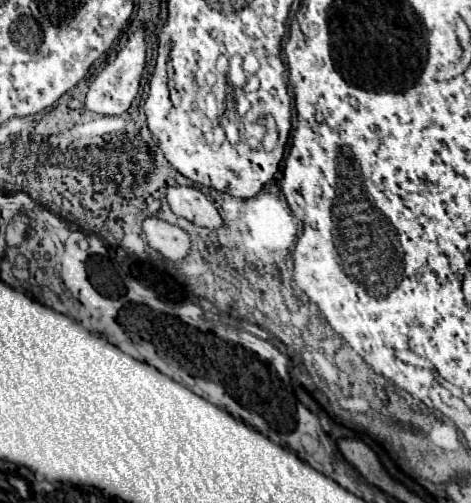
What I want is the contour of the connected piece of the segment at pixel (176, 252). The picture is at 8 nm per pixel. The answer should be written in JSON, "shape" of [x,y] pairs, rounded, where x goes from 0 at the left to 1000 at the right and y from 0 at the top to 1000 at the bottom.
{"shape":[[[316,431],[304,443],[304,463],[316,479],[316,487],[338,499],[350,515],[359,519],[384,519],[397,511],[406,483],[401,483],[401,467],[376,451],[363,447],[355,439],[342,439],[333,431]]]}

